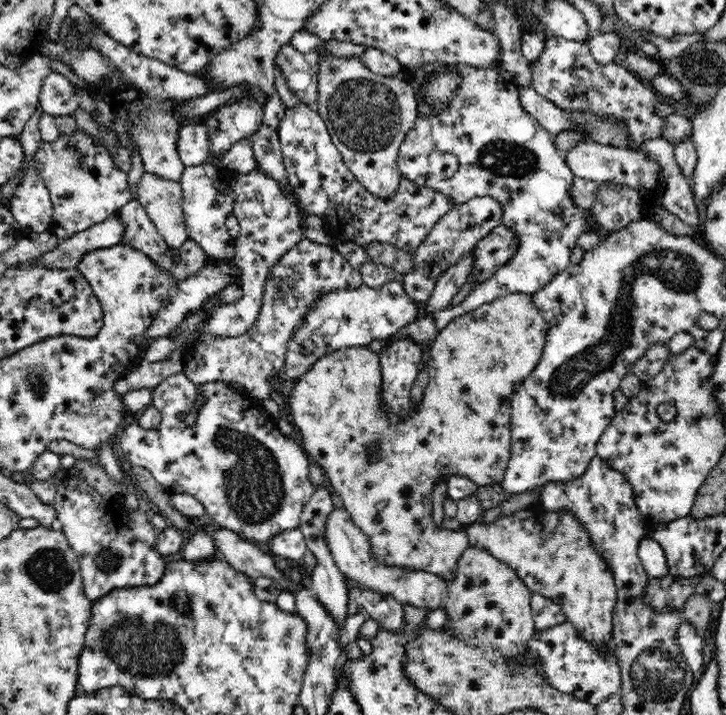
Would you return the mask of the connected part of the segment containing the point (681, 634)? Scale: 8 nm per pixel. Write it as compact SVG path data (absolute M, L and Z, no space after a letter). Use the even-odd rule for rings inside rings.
M686 618L678 624L676 644L682 650L682 656L686 658L686 664L690 666L690 672L698 680L704 674L704 654L702 654L704 638L698 636L698 630Z

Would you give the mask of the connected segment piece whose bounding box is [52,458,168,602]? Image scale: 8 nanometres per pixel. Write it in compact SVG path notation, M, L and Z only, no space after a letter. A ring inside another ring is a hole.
M82 458L68 470L56 470L52 484L56 486L56 500L52 508L58 512L62 532L80 558L84 592L92 602L98 602L116 588L156 586L162 580L168 558L150 544L138 540L126 518L128 508L124 506L124 498L136 490L132 482L114 482L98 462ZM76 478L78 488L74 488Z

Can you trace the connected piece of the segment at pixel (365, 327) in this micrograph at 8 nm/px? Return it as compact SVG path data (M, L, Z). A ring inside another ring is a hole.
M388 282L380 288L368 288L366 284L356 290L340 290L334 294L326 294L318 306L310 308L306 312L306 318L302 326L294 332L294 338L288 342L286 350L286 370L288 378L298 380L300 376L314 366L320 358L326 354L332 354L336 350L346 350L354 346L370 346L370 342L382 342L396 334L400 328L404 328L410 322L416 322L422 318L422 304L412 300L404 288L402 282Z

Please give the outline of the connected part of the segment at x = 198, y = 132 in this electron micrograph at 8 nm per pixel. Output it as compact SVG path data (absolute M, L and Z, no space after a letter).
M186 126L178 136L178 154L186 168L202 166L210 158L210 132L206 126Z

